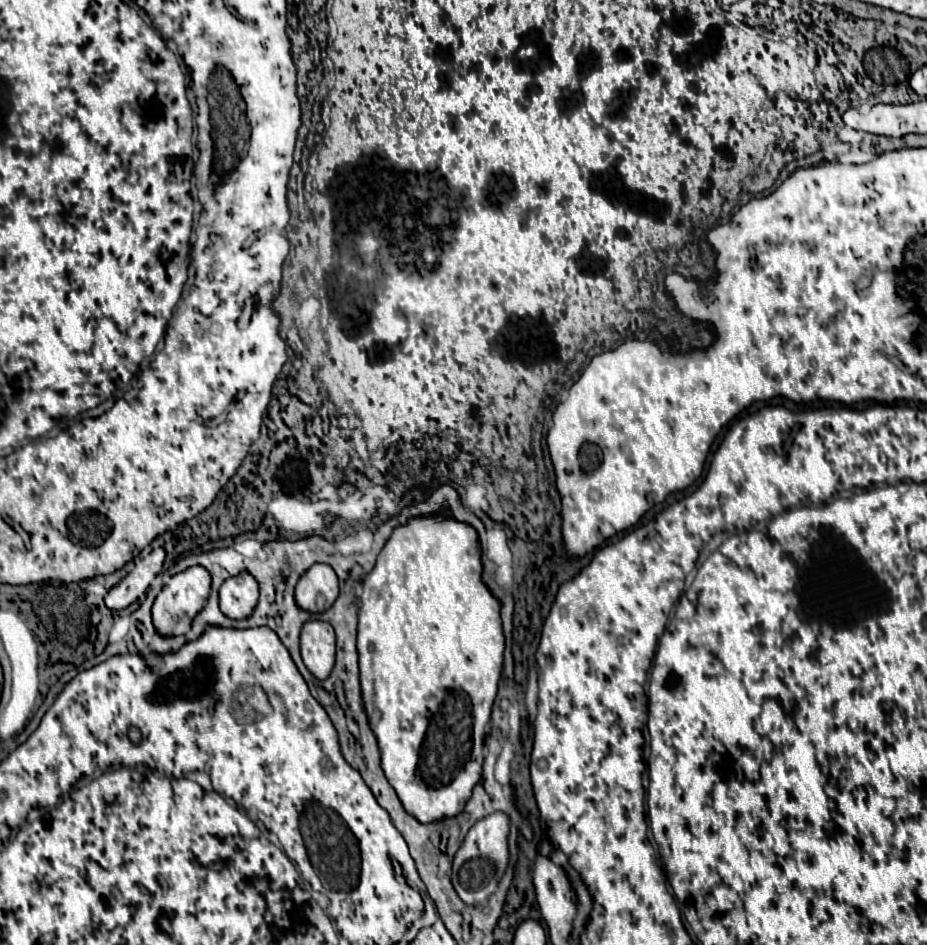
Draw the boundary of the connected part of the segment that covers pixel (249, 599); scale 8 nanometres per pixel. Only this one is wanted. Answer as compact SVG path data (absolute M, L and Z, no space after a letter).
M250 574L228 578L220 588L220 610L232 620L244 620L258 604L258 582Z

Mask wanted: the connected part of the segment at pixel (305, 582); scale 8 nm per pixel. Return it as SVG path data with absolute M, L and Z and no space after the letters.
M314 564L296 586L294 600L306 612L324 612L338 598L338 576L326 564Z

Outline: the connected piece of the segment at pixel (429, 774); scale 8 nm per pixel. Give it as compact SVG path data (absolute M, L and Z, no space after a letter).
M428 516L414 518L406 526L394 530L382 552L378 554L378 562L374 570L364 578L364 594L362 594L362 610L358 614L358 662L360 662L360 684L362 684L362 700L368 716L370 730L374 732L380 748L382 770L396 790L404 810L414 816L422 824L432 824L444 818L458 816L468 798L472 796L472 788L480 780L482 770L482 744L484 744L484 726L490 720L490 710L494 704L494 696L498 690L498 680L502 674L502 654L504 654L504 634L500 622L500 604L488 592L488 588L480 580L482 562L480 562L480 542L468 524L450 520L446 516Z

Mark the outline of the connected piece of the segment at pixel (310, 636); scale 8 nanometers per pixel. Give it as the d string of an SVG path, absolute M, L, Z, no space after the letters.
M318 620L306 622L306 626L302 628L300 650L306 668L318 680L326 680L334 668L334 658L336 658L334 628L328 622L318 622Z

